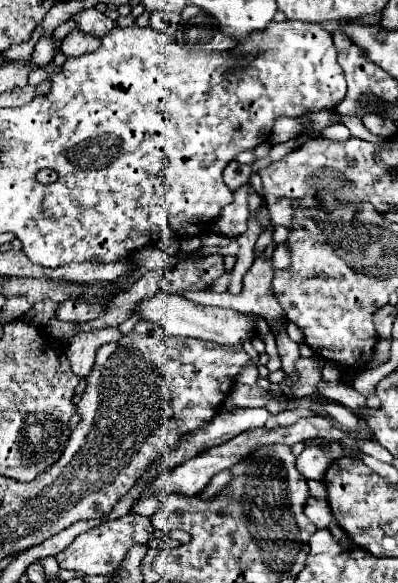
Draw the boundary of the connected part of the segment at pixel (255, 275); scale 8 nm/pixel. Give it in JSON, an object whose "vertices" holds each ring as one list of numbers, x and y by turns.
{"vertices":[[260,256,244,276,244,288,240,294,232,296,230,292,214,294,210,290,204,290,204,292,182,292,182,296,206,306,232,308,242,314,254,314,254,316,262,314,270,326,278,326,284,310,272,294,272,278,274,278,274,268,270,260]]}

